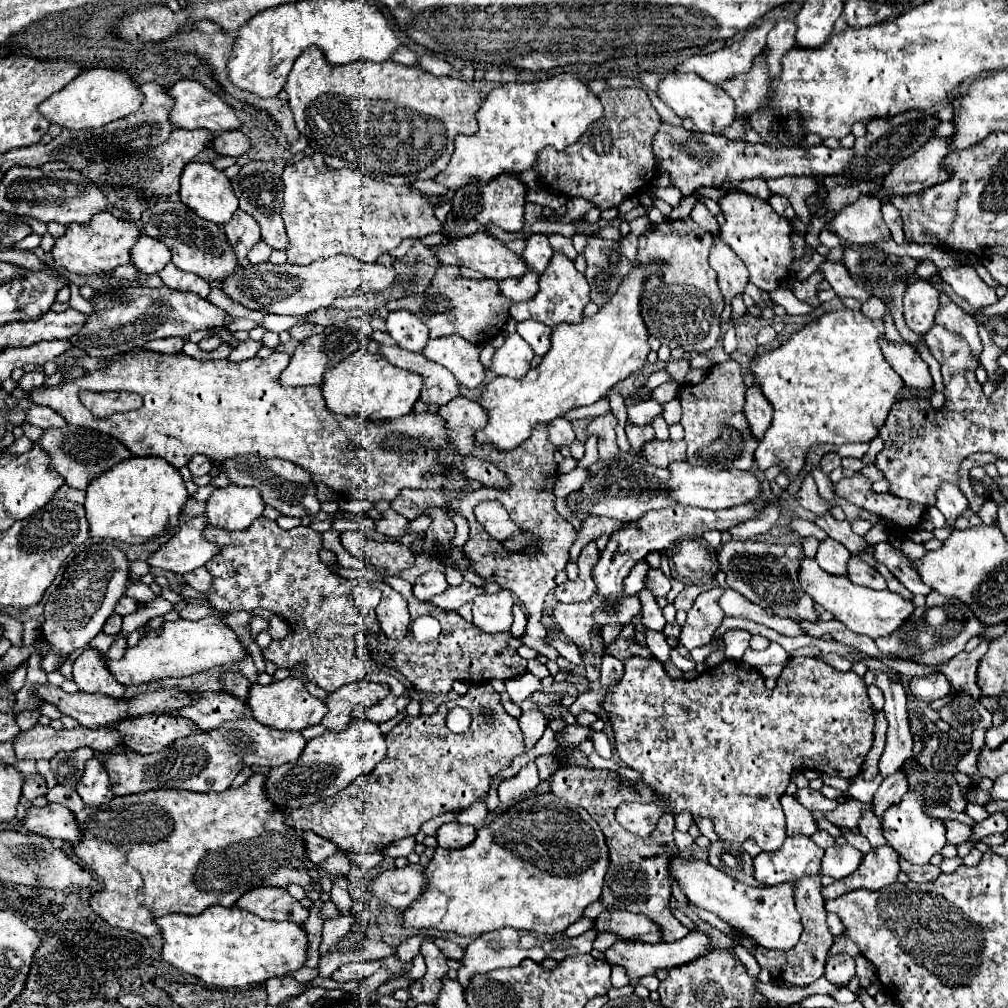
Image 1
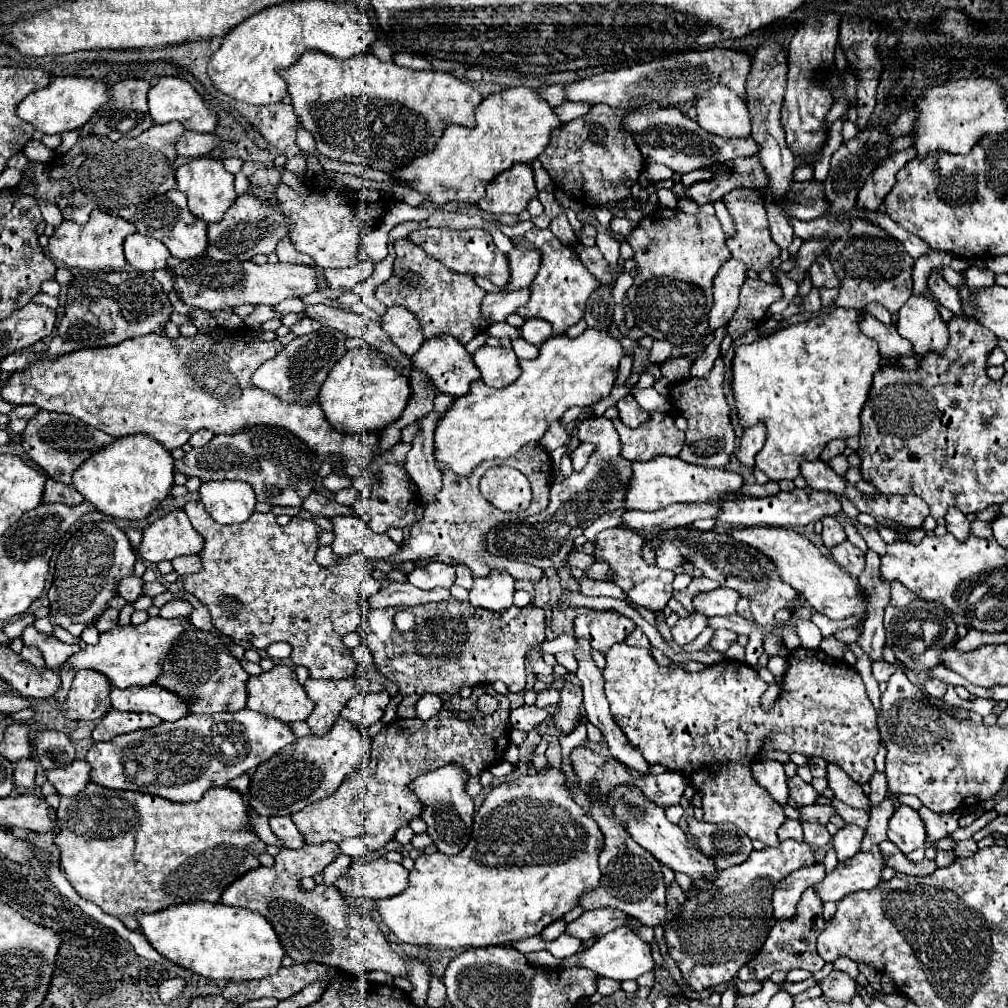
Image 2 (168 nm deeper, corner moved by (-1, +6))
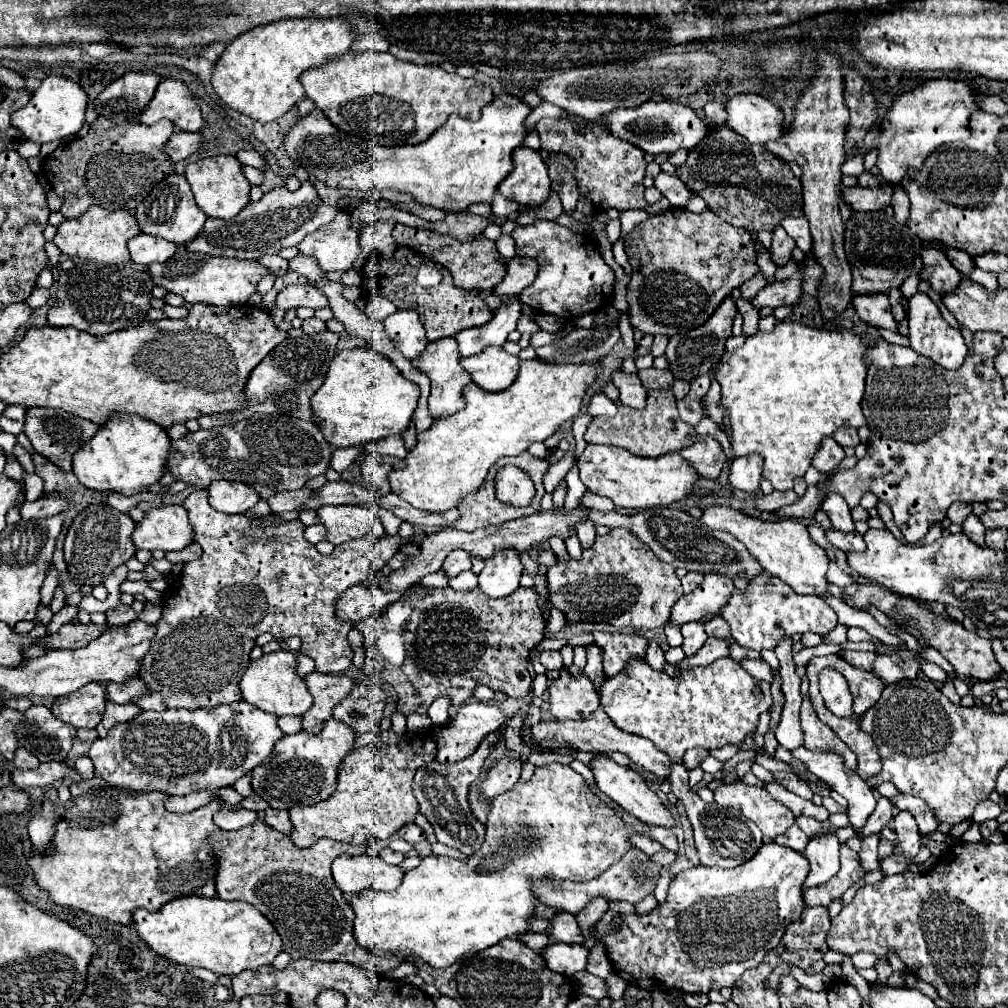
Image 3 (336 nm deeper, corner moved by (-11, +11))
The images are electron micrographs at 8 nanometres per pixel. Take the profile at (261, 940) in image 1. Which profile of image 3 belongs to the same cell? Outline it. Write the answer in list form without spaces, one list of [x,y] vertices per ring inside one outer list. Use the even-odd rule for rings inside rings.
[[[182,896],[176,898],[158,912],[148,912],[144,908],[138,908],[132,916],[134,928],[140,936],[140,940],[158,956],[172,960],[176,964],[192,966],[192,968],[206,968],[214,974],[240,974],[242,970],[256,970],[258,966],[268,966],[276,958],[278,952],[282,952],[282,940],[274,926],[248,902],[226,902],[220,898],[202,898],[202,896]]]

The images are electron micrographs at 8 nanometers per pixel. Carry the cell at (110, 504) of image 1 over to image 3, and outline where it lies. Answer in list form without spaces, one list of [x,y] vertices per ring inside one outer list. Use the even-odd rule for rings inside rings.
[[[116,412],[116,416],[108,418],[88,440],[82,444],[80,452],[72,458],[72,472],[92,490],[116,490],[120,494],[132,496],[144,492],[150,484],[156,484],[164,474],[164,460],[168,458],[170,438],[164,428],[154,424],[152,420],[144,420],[142,416],[128,416],[124,412]]]

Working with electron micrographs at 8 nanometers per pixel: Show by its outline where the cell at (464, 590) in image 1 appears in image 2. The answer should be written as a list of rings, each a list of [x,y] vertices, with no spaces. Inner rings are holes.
[[[388,583],[382,587],[372,599],[362,603],[362,611],[366,613],[370,603],[372,607],[388,607],[388,605],[418,605],[418,603],[430,603],[430,601],[446,601],[450,599],[450,589],[418,589],[410,583]]]

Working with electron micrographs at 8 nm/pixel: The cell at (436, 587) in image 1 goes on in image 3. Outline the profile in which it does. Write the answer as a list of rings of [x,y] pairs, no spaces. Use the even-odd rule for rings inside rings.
[[[452,550],[446,556],[444,566],[442,566],[442,570],[448,574],[448,578],[458,576],[460,572],[470,570],[470,568],[472,568],[472,556],[468,556],[468,552],[464,552],[464,550]]]

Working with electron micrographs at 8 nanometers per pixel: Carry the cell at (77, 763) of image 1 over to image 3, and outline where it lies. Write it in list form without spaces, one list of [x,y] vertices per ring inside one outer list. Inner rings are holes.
[[[32,706],[22,714],[24,714],[22,724],[16,724],[18,744],[30,750],[40,762],[48,762],[48,760],[64,762],[72,748],[72,740],[76,738],[76,728],[70,724],[62,724],[58,718],[54,718],[54,714],[46,706]]]

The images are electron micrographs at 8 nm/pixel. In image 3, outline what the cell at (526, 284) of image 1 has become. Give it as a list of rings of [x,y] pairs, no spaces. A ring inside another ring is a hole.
[[[512,298],[508,306],[500,306],[494,318],[478,328],[458,332],[454,338],[458,342],[460,356],[474,356],[488,346],[504,346],[512,330],[516,330],[516,320],[520,318],[520,302]]]

